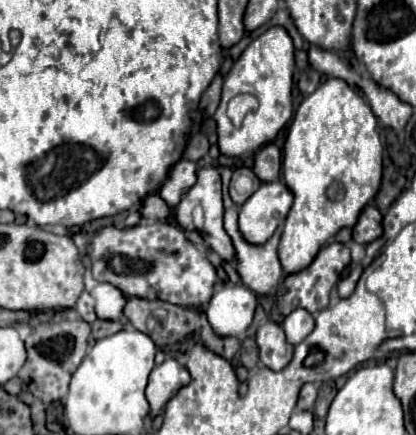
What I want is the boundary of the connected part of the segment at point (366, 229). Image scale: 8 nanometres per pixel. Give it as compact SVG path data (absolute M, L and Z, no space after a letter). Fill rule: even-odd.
M367 205L361 213L359 219L353 227L353 241L367 245L371 241L375 241L377 237L381 237L383 229L381 229L381 213L375 205Z

